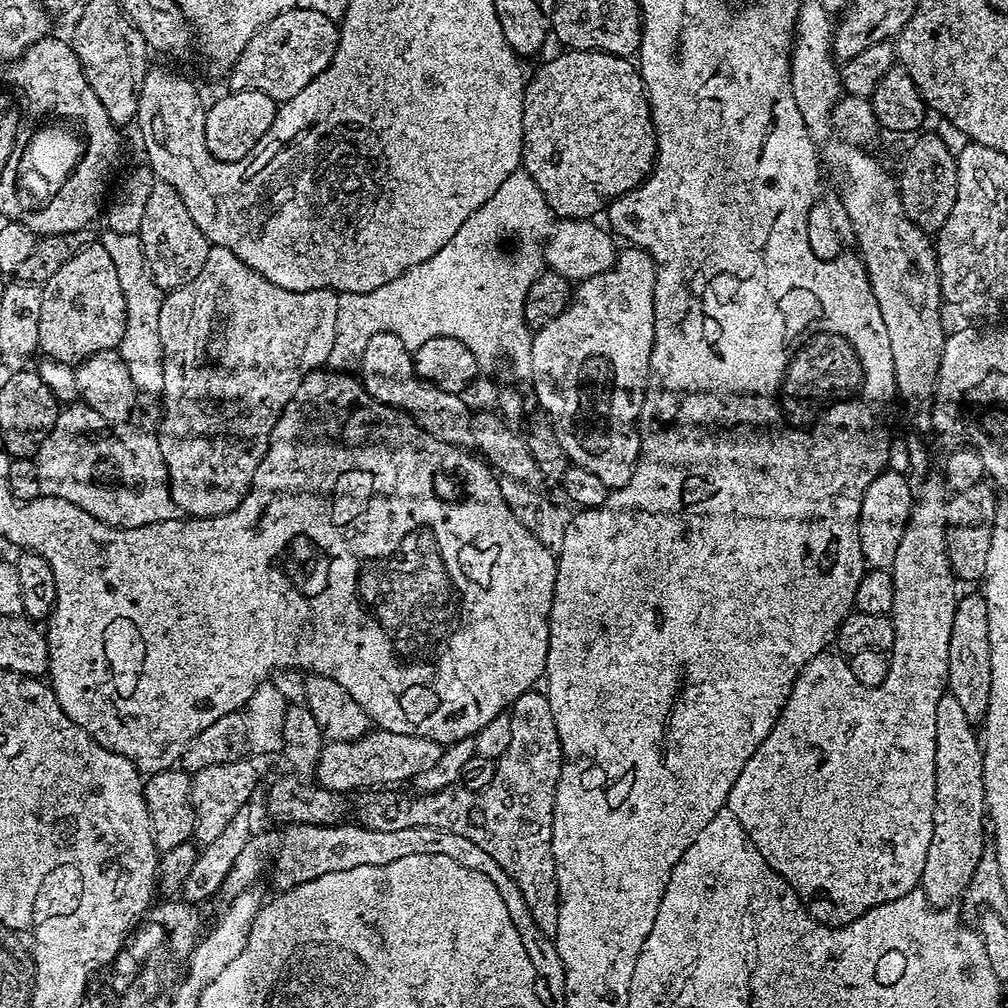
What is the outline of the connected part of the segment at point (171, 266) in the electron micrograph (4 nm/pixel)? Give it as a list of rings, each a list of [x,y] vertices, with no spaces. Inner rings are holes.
[[[153,183],[150,198],[146,200],[146,214],[142,214],[142,226],[139,230],[140,244],[144,248],[144,263],[152,275],[152,281],[161,290],[180,288],[198,278],[198,270],[206,266],[206,254],[210,247],[207,238],[194,226],[190,210],[182,198],[169,184]]]

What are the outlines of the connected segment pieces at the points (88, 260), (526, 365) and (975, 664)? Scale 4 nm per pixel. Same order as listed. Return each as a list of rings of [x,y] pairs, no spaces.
[[[103,243],[91,244],[82,254],[74,254],[66,266],[61,266],[40,288],[42,294],[42,314],[38,317],[39,351],[47,359],[57,360],[63,364],[78,366],[99,352],[119,349],[120,340],[126,330],[126,298],[122,286],[118,283],[118,270],[114,258],[106,254]]]
[[[517,170],[494,190],[494,194],[466,222],[462,222],[458,234],[426,262],[410,266],[398,278],[378,286],[369,292],[342,292],[338,295],[338,326],[334,330],[334,350],[330,350],[327,367],[344,374],[359,365],[367,343],[376,334],[389,332],[397,336],[410,350],[430,342],[430,338],[458,338],[470,354],[487,370],[499,360],[509,360],[516,372],[527,373],[532,366],[533,329],[524,317],[524,303],[530,286],[545,271],[544,246],[554,227],[554,213],[548,207],[538,182],[530,174]]]
[[[961,595],[956,602],[950,626],[947,695],[956,699],[973,726],[983,721],[990,706],[990,629],[986,626],[986,602],[983,595]]]

